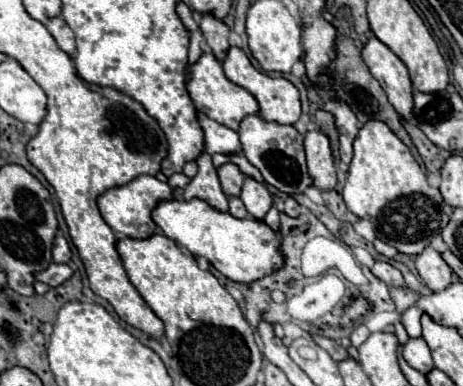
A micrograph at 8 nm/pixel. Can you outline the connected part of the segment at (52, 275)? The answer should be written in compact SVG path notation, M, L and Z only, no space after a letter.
M50 263L44 271L36 271L34 279L50 285L50 287L58 287L62 285L66 279L70 279L72 269L68 265L60 265L60 263Z

